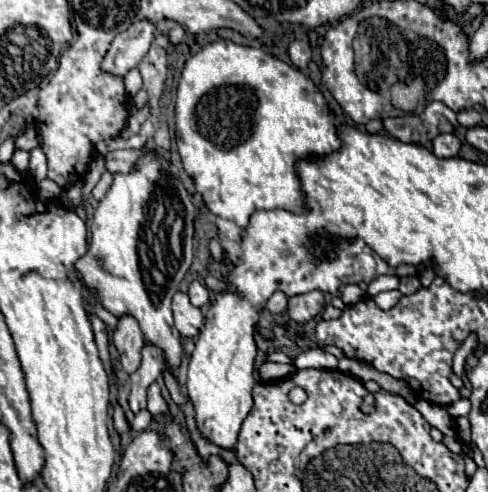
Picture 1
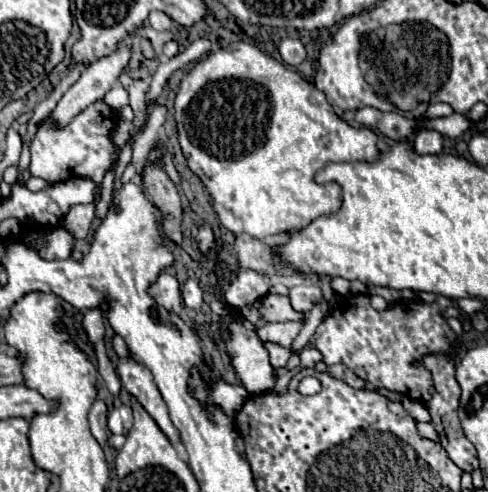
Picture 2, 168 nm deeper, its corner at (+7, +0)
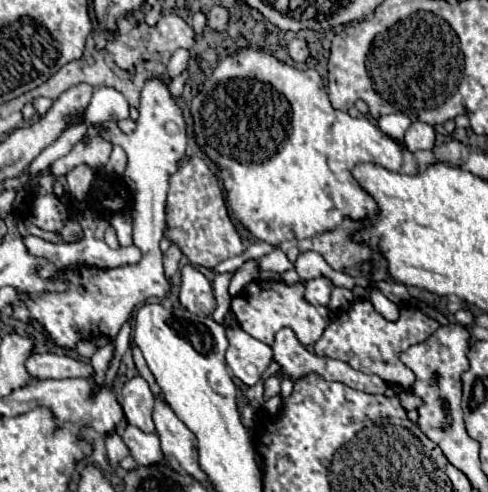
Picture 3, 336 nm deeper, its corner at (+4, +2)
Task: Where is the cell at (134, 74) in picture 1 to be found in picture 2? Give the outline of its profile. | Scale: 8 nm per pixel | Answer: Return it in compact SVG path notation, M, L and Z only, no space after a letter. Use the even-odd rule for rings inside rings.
M116 83L116 85L108 91L108 95L104 95L104 101L106 101L112 109L118 111L120 107L128 105L128 91L124 89L122 83Z

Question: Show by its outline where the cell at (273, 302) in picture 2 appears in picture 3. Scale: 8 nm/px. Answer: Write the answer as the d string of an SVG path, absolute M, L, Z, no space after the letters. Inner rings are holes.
M255 279L239 295L235 295L231 299L229 311L245 333L263 341L265 345L273 345L275 333L283 327L289 327L289 329L293 329L293 333L297 335L301 345L309 347L323 335L325 327L333 319L333 313L329 311L329 307L315 307L315 305L307 303L303 293L305 293L305 285L301 281L295 285L287 285L283 281Z

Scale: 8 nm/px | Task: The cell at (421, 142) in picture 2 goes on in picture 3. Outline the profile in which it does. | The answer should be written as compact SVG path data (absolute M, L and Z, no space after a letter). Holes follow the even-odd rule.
M415 121L409 125L405 131L405 147L409 151L419 151L419 149L431 149L435 145L435 129L427 123Z

